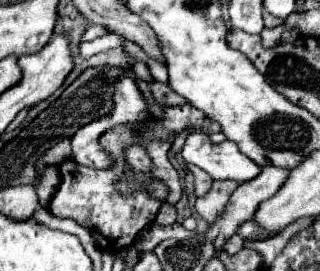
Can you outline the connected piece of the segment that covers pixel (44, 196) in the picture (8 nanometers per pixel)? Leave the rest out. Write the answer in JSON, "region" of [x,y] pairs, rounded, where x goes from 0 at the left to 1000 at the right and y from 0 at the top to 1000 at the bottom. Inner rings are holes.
{"region":[[[150,609],[144,631],[138,631],[138,646],[131,646],[131,661],[113,675],[113,705],[119,705],[119,734],[125,734],[125,756],[131,756],[131,764],[150,764],[150,749],[156,749],[169,705],[175,705],[175,690],[181,690],[181,675],[188,675],[181,616]]]}

